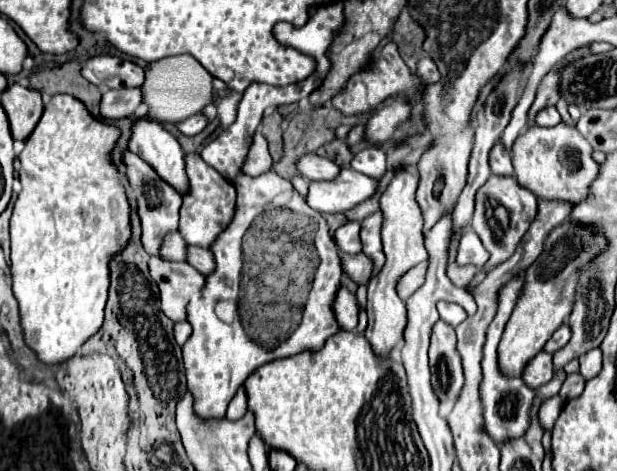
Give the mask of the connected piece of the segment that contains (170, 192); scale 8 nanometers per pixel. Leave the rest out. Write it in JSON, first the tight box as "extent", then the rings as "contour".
{"extent":[123,150,181,256],"contour":[[[129,150],[123,152],[123,162],[127,166],[129,194],[137,202],[137,214],[139,214],[139,220],[141,220],[141,242],[143,242],[147,254],[159,256],[159,242],[161,242],[163,234],[167,234],[171,230],[177,230],[179,208],[181,208],[181,194],[173,186],[163,182],[159,178],[159,174],[147,162],[143,162],[143,158],[139,158],[137,154],[133,154]]]}

